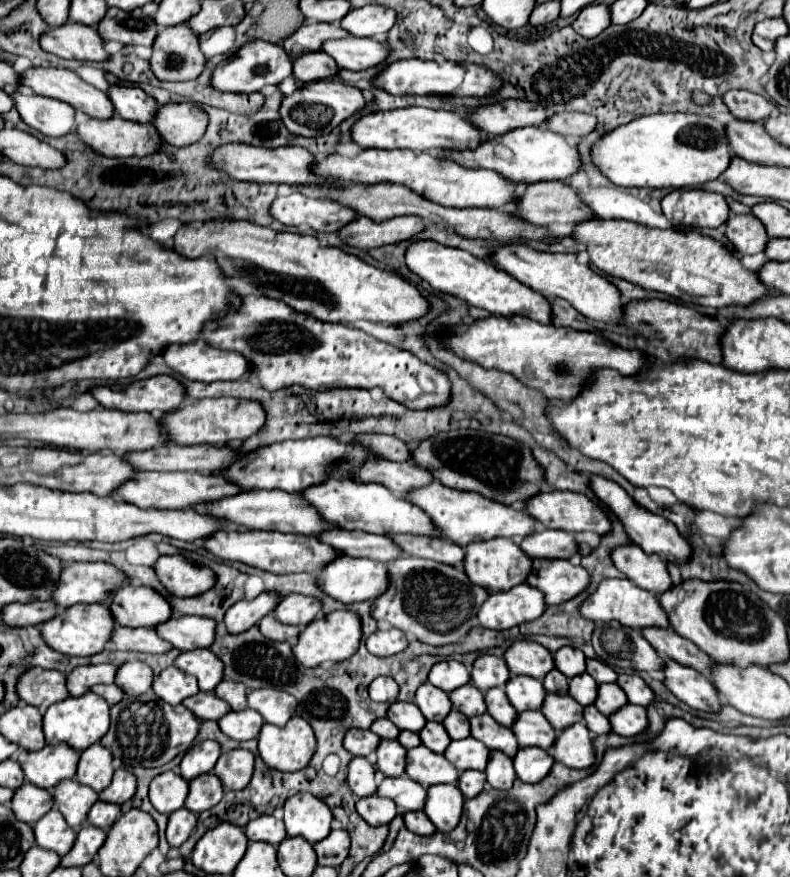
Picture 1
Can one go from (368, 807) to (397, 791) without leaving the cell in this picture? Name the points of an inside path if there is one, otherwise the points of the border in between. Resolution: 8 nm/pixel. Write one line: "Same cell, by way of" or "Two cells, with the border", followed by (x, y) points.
Two cells, with the border (376, 795), (382, 796), (383, 798), (390, 798), (390, 801), (393, 801), (394, 805), (396, 805), (398, 814)

